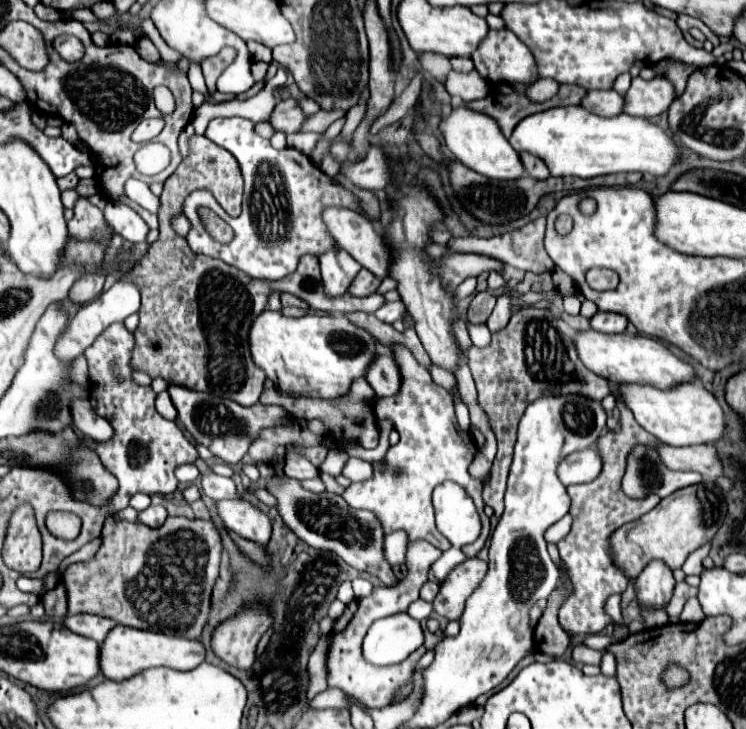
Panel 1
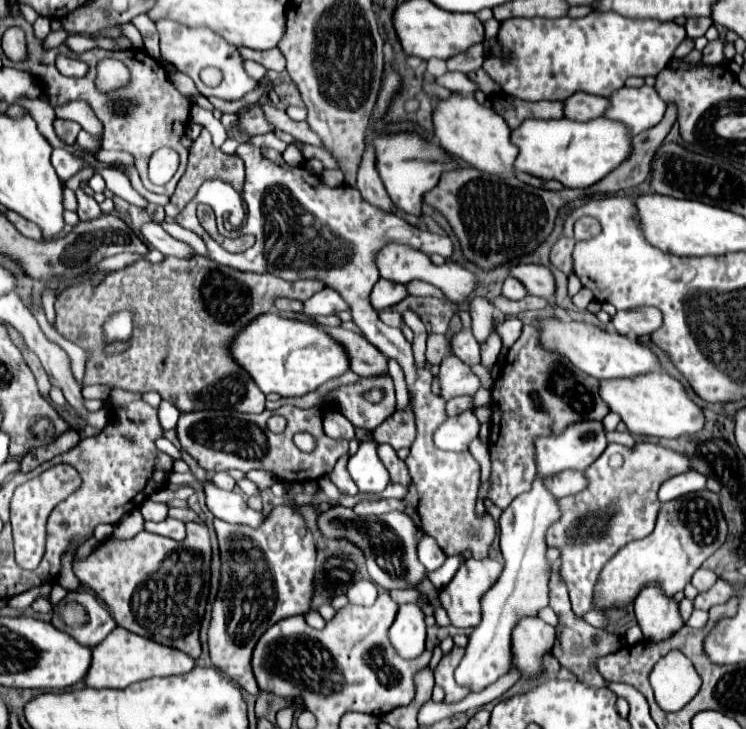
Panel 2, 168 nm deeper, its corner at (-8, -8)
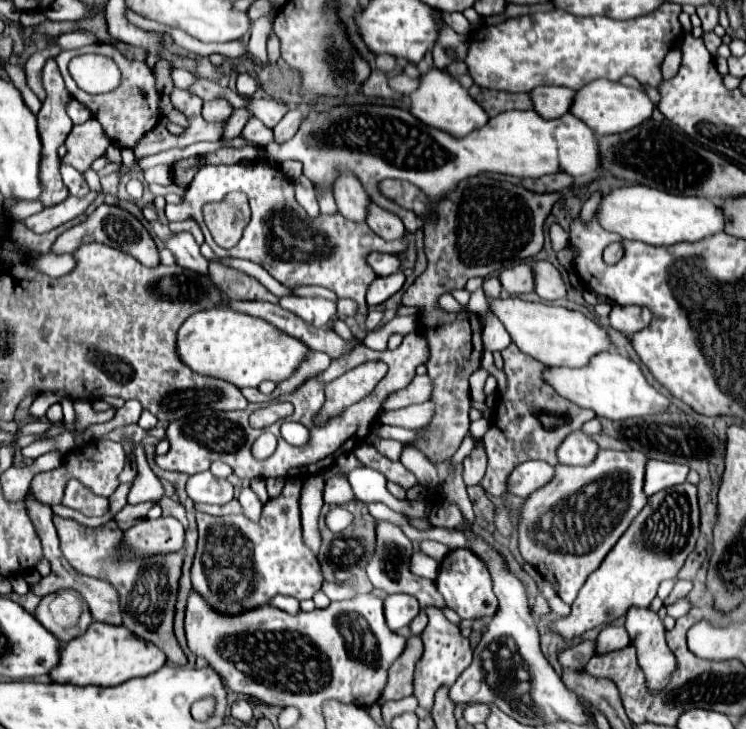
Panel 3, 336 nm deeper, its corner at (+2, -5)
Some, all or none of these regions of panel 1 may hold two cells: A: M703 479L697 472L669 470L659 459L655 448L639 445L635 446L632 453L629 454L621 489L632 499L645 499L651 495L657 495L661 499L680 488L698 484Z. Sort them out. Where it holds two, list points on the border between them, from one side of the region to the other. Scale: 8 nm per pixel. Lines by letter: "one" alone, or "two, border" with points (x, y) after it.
A: one

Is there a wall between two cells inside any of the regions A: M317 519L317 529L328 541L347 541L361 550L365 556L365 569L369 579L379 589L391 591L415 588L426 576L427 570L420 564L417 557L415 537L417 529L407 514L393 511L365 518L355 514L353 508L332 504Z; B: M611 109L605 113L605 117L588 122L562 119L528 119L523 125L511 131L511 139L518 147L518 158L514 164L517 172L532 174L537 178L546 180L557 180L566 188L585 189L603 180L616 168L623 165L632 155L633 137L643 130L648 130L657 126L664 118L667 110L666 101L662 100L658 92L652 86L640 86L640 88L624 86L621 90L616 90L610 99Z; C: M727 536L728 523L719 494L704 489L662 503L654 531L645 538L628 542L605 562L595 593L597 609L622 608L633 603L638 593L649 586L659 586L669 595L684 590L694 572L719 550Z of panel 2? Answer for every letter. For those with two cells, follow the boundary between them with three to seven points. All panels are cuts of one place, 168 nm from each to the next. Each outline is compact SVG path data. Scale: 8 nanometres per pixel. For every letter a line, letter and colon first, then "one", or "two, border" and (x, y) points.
A: one
B: two, border (604, 117), (621, 121), (628, 128), (629, 134), (632, 137)
C: one

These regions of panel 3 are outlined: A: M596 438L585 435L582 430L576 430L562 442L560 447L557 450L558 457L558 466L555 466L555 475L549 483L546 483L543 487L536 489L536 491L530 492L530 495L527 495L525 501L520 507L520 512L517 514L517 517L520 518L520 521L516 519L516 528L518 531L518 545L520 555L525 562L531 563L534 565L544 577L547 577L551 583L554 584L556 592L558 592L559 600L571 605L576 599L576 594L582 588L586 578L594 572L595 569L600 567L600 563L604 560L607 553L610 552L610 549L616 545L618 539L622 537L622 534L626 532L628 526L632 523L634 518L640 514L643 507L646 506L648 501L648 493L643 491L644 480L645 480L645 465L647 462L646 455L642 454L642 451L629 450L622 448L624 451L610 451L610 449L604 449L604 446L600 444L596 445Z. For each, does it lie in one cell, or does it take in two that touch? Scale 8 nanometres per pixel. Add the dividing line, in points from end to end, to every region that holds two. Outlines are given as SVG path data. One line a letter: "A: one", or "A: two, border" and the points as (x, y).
A: two, border (601, 446), (596, 456), (587, 465), (559, 464)

